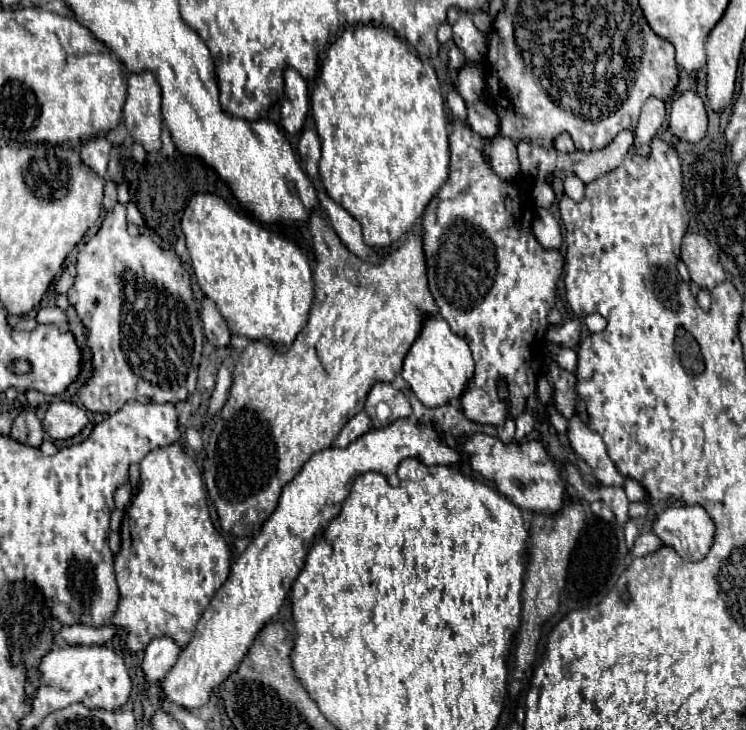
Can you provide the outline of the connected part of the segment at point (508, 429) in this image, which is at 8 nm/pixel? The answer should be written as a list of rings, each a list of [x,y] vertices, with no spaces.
[[[511,413],[507,415],[505,425],[499,429],[499,437],[501,437],[501,441],[511,441],[515,437],[515,419]]]

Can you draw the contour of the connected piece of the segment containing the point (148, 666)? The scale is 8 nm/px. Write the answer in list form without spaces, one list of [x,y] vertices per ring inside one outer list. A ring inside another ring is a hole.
[[[169,637],[151,639],[151,643],[145,649],[143,663],[141,663],[145,679],[149,683],[161,681],[167,675],[167,671],[175,665],[179,651],[181,651],[181,647],[175,645],[175,641],[171,641]]]

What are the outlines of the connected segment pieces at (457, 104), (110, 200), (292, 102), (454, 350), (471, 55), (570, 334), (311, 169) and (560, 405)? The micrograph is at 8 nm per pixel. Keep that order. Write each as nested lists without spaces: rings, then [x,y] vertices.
[[[449,91],[449,95],[447,95],[447,105],[449,105],[449,109],[451,109],[451,113],[453,113],[453,117],[455,117],[457,121],[461,121],[461,123],[465,123],[467,127],[471,127],[471,125],[467,123],[467,107],[465,107],[465,103],[463,103],[463,99],[459,97],[457,91]]]
[[[107,181],[103,203],[105,203],[105,211],[113,211],[115,203],[117,203],[117,187],[113,185],[113,181]]]
[[[285,69],[285,99],[287,105],[281,111],[281,127],[289,135],[297,135],[309,111],[309,95],[303,77],[295,69]]]
[[[427,317],[415,345],[409,349],[403,361],[403,371],[401,371],[401,377],[409,383],[417,399],[425,407],[443,407],[449,401],[459,399],[467,391],[473,373],[475,373],[475,365],[469,345],[449,329],[447,321],[443,321],[441,317]]]
[[[461,13],[453,25],[453,41],[463,51],[469,61],[483,61],[487,53],[487,39],[479,33],[471,21],[469,13]]]
[[[571,319],[561,327],[549,327],[549,333],[547,333],[549,341],[563,347],[577,347],[579,337],[581,337],[581,323],[577,319]]]
[[[305,129],[301,133],[297,149],[299,149],[299,157],[301,157],[301,163],[307,171],[307,175],[317,177],[319,175],[319,159],[321,159],[321,143],[319,143],[317,131]]]
[[[551,365],[551,383],[555,387],[555,407],[563,417],[573,417],[575,415],[575,405],[577,405],[577,391],[575,391],[575,373],[569,373],[565,369],[559,369],[557,365]]]

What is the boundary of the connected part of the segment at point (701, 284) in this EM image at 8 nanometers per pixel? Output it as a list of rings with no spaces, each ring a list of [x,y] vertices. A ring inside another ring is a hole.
[[[687,233],[683,237],[681,259],[687,265],[691,279],[699,289],[711,291],[713,287],[725,281],[723,265],[719,263],[719,257],[715,255],[715,249],[709,245],[707,237]]]

